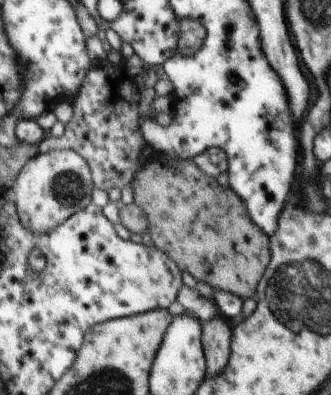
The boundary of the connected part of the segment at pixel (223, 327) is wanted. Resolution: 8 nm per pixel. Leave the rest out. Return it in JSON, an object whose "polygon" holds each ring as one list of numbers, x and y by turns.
{"polygon":[[220,316,202,322,202,346,207,377,221,373,227,365,231,340,232,330]]}

